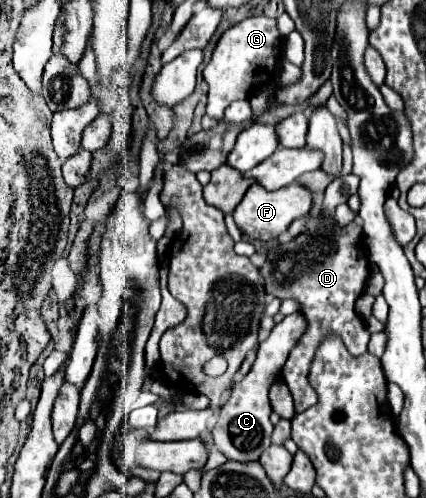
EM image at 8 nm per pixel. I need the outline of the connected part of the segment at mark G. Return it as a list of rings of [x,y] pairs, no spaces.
[[[249,17],[227,29],[213,49],[211,61],[203,69],[203,77],[209,85],[207,115],[221,121],[223,111],[231,101],[247,99],[251,89],[263,85],[275,77],[275,69],[281,53],[281,37],[275,19],[269,17]]]

